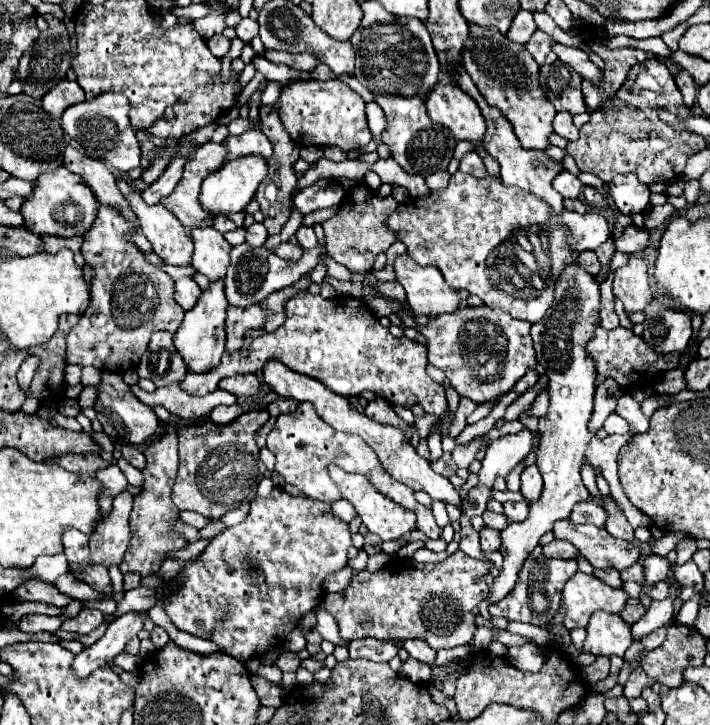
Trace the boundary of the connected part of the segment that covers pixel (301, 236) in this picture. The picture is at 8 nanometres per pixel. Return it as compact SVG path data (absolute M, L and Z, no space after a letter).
M300 226L298 232L296 232L296 238L298 238L298 242L300 242L300 246L304 250L310 250L310 248L314 248L318 244L316 234L314 234L314 230L310 226Z

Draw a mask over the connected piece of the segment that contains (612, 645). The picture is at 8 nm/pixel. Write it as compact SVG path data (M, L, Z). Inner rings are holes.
M594 612L586 632L584 652L594 656L624 656L632 644L630 626L618 614Z

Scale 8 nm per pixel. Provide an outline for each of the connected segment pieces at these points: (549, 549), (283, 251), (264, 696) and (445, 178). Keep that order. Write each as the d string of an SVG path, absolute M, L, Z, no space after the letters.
M554 538L550 544L542 546L542 554L546 558L576 558L578 556L578 550L570 542Z
M284 242L284 244L280 244L280 246L274 250L274 254L280 256L280 258L286 258L286 260L298 260L298 258L302 256L302 248L300 248L300 246L294 246L294 244L290 244L290 242Z
M250 674L250 680L252 680L252 688L258 694L262 706L280 708L280 704L282 704L282 688L280 686L268 682L266 678L262 678L258 674Z
M438 170L426 176L426 183L430 190L438 190L448 186L451 175L447 170Z

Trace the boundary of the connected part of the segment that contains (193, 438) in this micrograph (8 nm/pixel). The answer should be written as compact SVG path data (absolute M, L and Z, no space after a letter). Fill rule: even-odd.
M250 410L232 424L212 424L210 416L206 416L200 424L180 428L180 468L172 488L172 502L178 510L194 510L218 520L228 510L256 498L256 486L264 478L266 466L260 460L254 434L268 418L266 410Z

